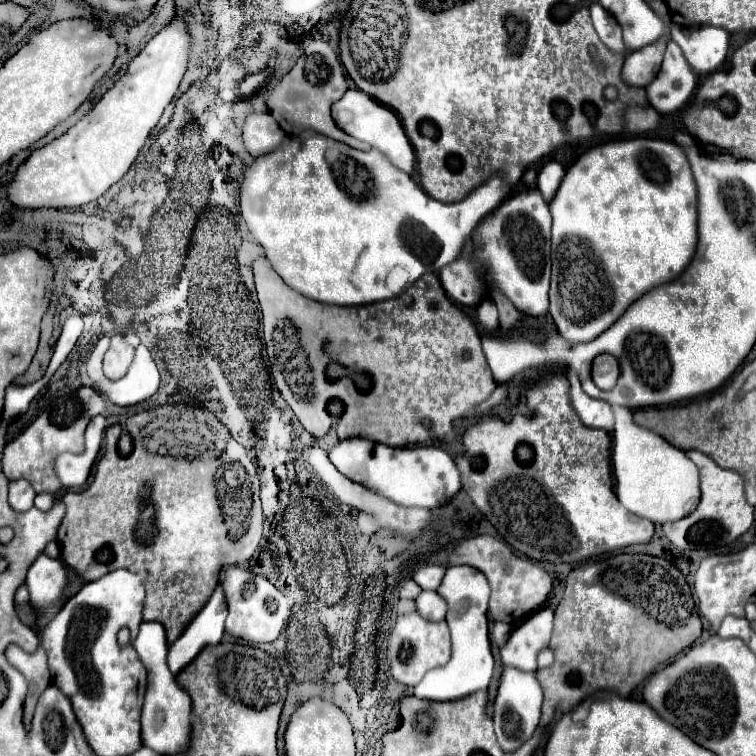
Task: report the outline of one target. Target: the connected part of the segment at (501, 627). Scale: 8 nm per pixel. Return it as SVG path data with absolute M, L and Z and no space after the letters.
M493 623L491 641L497 643L497 647L503 647L507 643L509 635L511 635L511 625L509 623Z

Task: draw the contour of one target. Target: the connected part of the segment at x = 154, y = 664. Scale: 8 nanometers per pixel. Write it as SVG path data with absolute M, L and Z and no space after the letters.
M143 621L139 628L139 635L133 641L133 647L147 669L147 691L145 703L141 713L141 739L143 745L151 747L161 755L177 755L187 747L187 739L191 737L191 699L187 699L187 691L179 691L173 673L167 667L167 635L165 627L156 621Z

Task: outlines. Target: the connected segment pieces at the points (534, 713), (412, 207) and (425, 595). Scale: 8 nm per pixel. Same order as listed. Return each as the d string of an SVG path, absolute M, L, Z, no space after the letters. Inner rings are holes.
M505 667L501 675L501 685L495 697L495 709L493 709L493 721L495 721L495 735L503 751L515 751L519 749L527 739L531 739L533 731L539 725L541 717L541 703L543 703L543 691L539 681L535 679L535 673L525 673L513 667Z
M303 131L299 135L287 137L275 151L255 157L255 161L243 169L243 181L239 187L239 209L241 209L241 217L245 219L251 235L265 249L265 257L269 259L273 269L279 273L279 277L283 277L283 281L291 289L295 289L297 293L301 293L309 299L329 303L329 305L367 305L367 303L375 303L375 301L383 301L383 299L393 299L393 297L401 295L407 287L411 287L411 283L415 283L423 273L427 273L427 271L437 273L441 267L455 261L463 249L463 243L471 237L471 233L479 221L505 199L505 195L509 193L507 187L509 185L505 183L503 175L497 173L489 181L472 191L463 201L441 203L441 201L435 201L433 197L429 197L405 171L399 171L395 165L391 165L383 153L379 153L375 149L371 149L367 153L357 151L345 143L329 139L315 131Z
M421 591L417 595L417 613L427 621L443 621L447 613L447 603L435 591Z

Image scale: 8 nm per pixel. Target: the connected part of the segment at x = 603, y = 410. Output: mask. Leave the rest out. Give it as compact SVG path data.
M571 377L571 403L579 415L579 419L593 429L605 429L605 431L613 431L613 409L607 401L597 401L587 397L581 387L579 381L573 383L577 377Z

